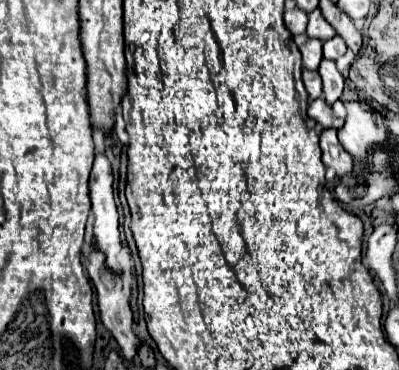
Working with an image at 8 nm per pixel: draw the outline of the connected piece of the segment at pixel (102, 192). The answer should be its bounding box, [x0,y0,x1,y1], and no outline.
[90,152,122,272]

